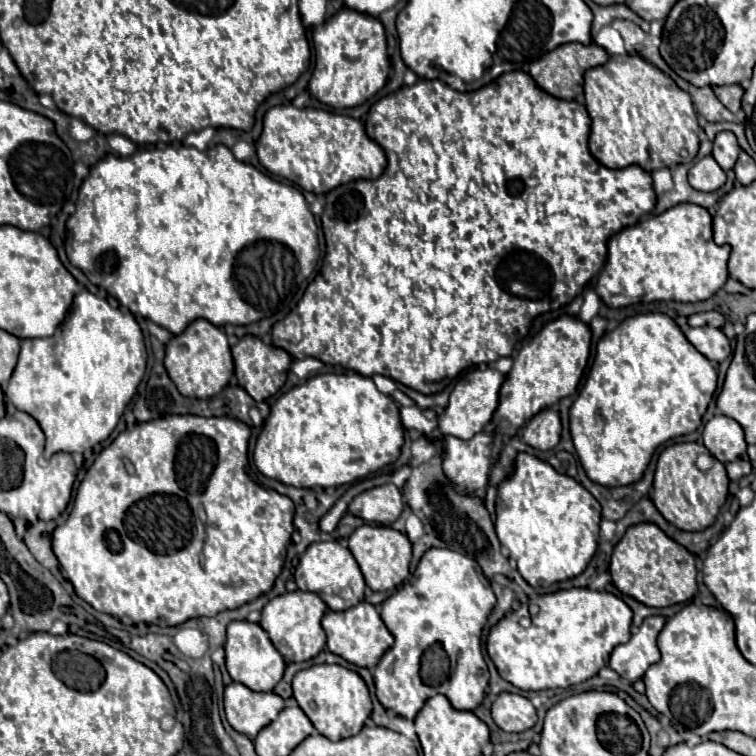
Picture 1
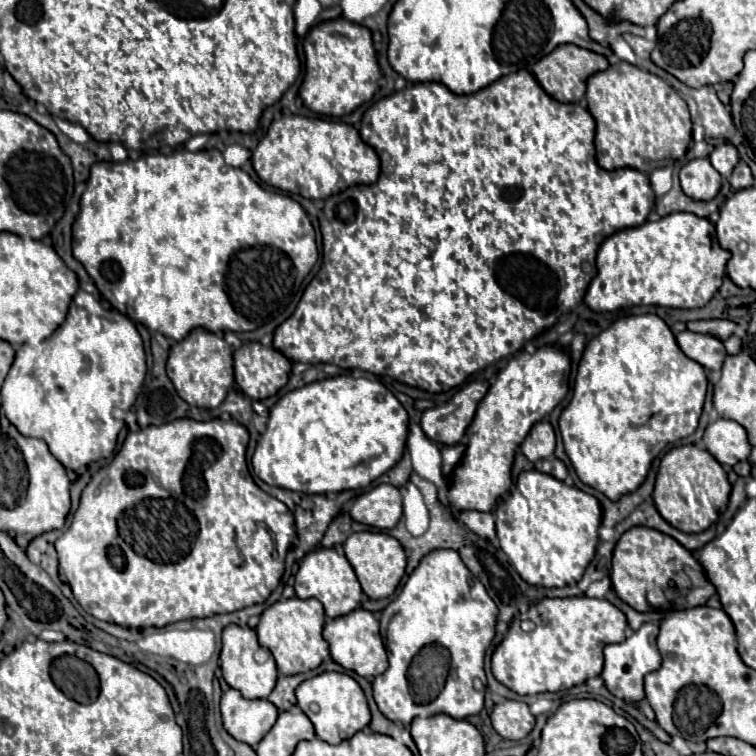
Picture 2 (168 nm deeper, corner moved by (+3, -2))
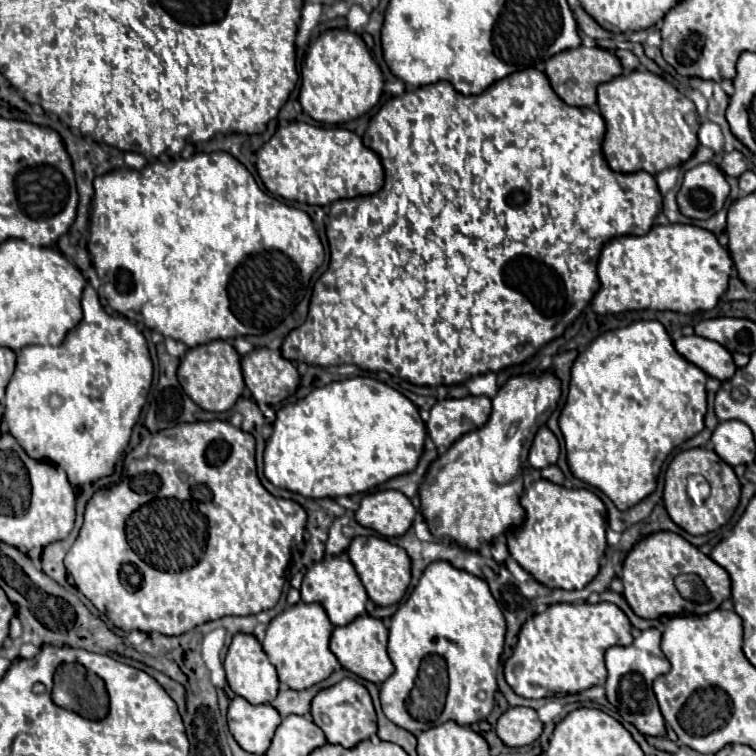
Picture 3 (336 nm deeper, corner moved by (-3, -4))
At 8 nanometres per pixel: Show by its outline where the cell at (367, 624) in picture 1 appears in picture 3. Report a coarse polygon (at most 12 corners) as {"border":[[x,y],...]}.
{"border":[[379,618],[333,630],[341,666],[381,684],[395,670]]}

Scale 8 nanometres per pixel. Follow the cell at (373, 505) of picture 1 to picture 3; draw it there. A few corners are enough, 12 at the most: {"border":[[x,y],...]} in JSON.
{"border":[[397,490],[361,500],[355,520],[389,538],[411,528],[417,508]]}

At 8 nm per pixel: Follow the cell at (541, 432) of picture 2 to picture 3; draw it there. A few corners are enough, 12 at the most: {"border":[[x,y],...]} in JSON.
{"border":[[547,426],[535,434],[529,464],[541,468],[555,464],[559,442]]}

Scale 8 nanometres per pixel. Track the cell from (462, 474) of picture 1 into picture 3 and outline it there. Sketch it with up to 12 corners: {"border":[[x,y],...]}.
{"border":[[505,538],[493,542],[491,554],[497,564],[509,556]]}

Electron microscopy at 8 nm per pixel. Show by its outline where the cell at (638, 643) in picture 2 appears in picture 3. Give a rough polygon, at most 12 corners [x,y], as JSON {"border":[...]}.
{"border":[[661,632],[605,652],[607,700],[643,736],[665,736],[651,688],[671,668]]}

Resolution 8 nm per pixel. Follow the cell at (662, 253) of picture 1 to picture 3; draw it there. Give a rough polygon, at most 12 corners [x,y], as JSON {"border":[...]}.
{"border":[[691,224],[605,244],[597,314],[717,306],[731,256]]}

